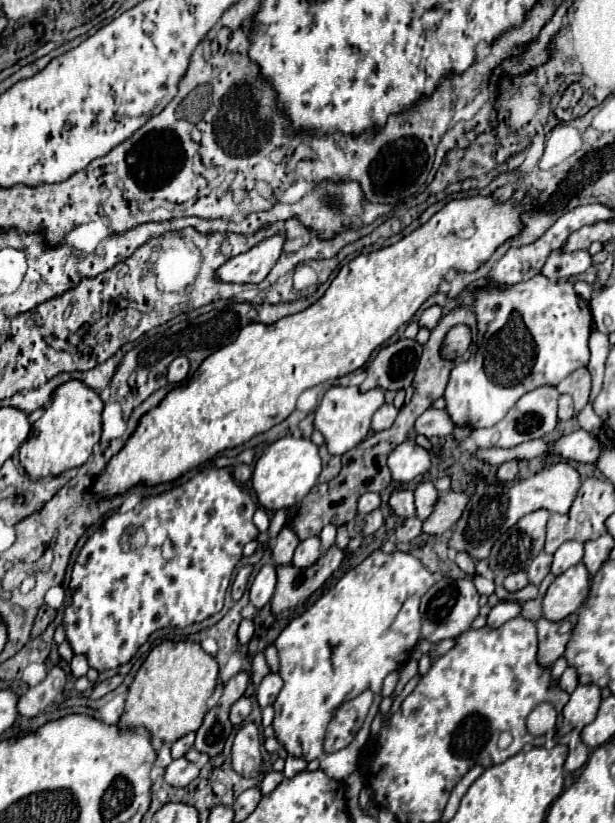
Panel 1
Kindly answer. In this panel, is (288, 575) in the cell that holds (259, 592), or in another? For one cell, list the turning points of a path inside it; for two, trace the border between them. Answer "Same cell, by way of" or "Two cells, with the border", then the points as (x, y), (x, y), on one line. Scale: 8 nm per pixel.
Two cells, with the border (268, 607), (268, 604), (271, 601), (271, 598), (273, 597), (275, 586), (277, 583), (276, 566)

